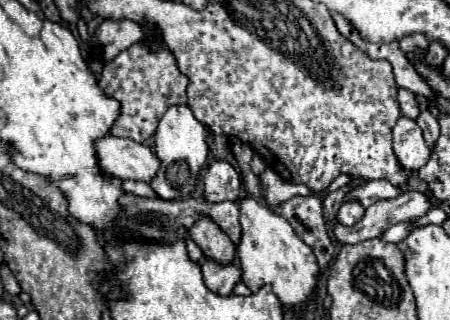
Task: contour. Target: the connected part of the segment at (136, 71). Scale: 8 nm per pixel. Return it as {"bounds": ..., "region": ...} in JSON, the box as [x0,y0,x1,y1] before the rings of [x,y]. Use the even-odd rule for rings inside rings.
{"bounds":[100,43,188,143],"region":[[[136,43],[130,49],[122,51],[114,61],[104,65],[100,87],[104,87],[104,91],[118,99],[122,105],[122,113],[112,127],[112,135],[126,137],[136,143],[146,143],[154,135],[156,125],[166,109],[186,103],[188,77],[178,69],[176,59],[168,49],[154,53],[146,45]]]}

